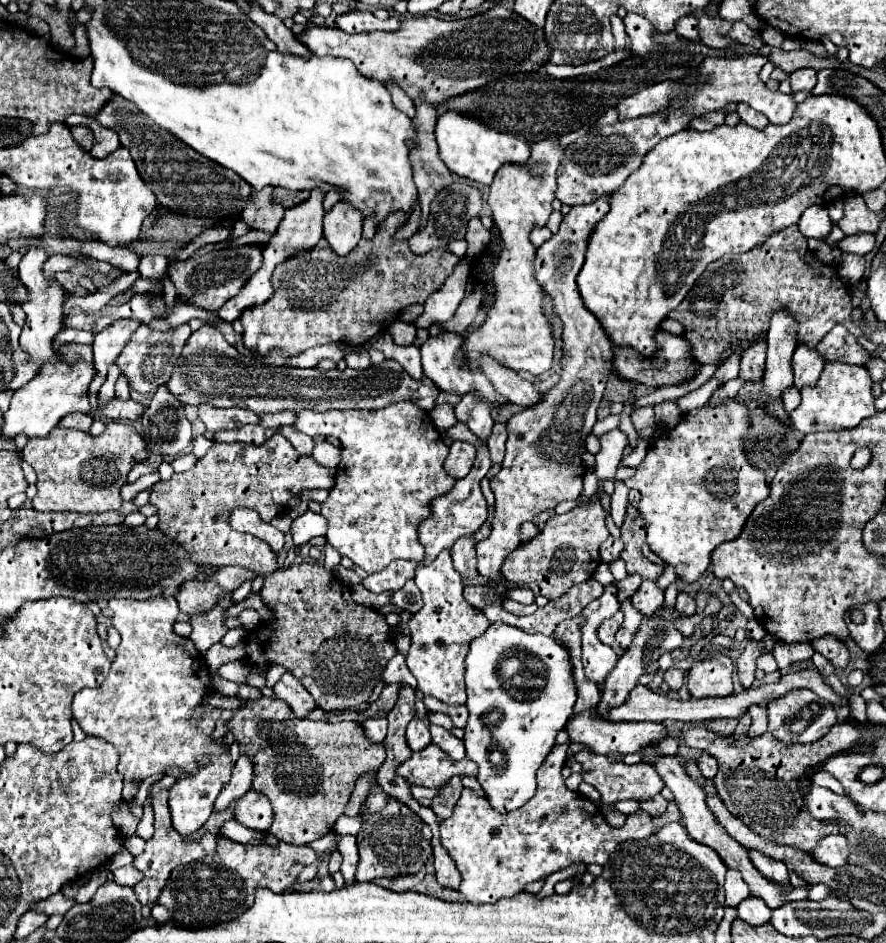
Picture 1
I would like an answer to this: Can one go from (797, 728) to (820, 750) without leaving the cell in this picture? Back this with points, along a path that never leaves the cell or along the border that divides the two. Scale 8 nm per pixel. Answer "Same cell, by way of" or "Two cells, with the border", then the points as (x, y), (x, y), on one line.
Two cells, with the border (768, 730), (779, 741), (783, 741), (783, 743), (805, 744), (815, 742), (818, 741), (820, 738), (823, 738), (836, 724)

